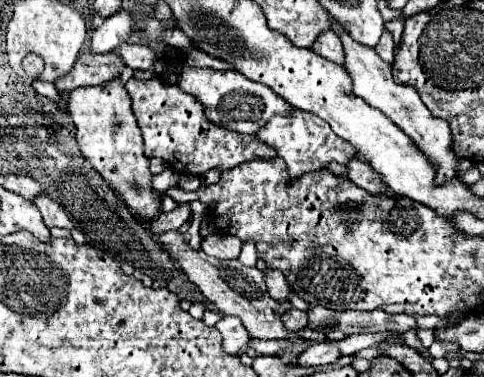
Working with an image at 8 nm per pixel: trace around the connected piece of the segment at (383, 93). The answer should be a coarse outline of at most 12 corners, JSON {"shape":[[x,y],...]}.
{"shape":[[330,19],[354,95],[376,107],[432,163],[458,177],[450,125],[434,119],[392,65]]}

